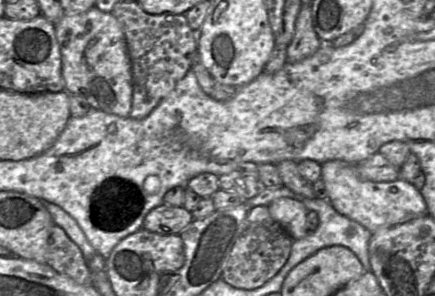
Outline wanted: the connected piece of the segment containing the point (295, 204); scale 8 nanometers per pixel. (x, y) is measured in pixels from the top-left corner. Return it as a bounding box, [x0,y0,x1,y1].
[268,198,308,240]

